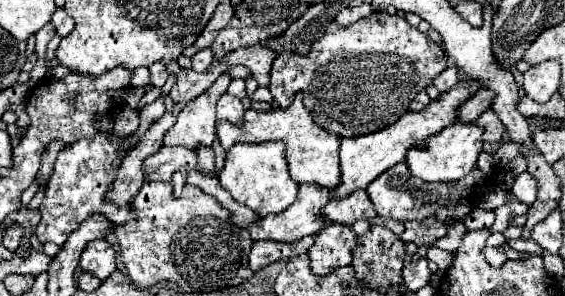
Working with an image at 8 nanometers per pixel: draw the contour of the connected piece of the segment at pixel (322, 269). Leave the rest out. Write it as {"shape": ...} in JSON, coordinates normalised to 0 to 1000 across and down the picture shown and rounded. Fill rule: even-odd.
{"shape":[[[579,757],[547,845],[550,912],[561,932],[575,932],[589,905],[621,892],[621,838],[628,831],[628,791],[611,757]]]}

